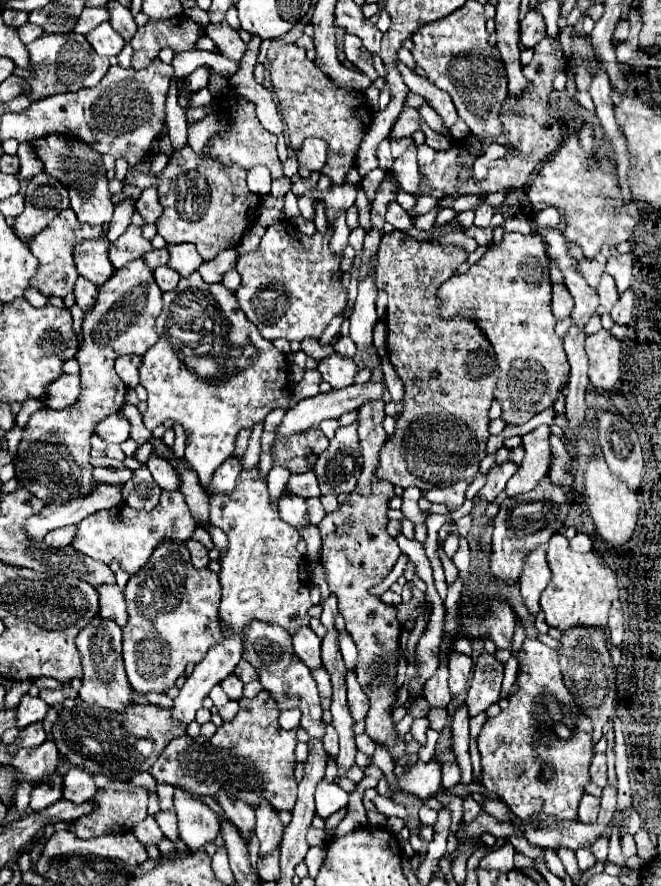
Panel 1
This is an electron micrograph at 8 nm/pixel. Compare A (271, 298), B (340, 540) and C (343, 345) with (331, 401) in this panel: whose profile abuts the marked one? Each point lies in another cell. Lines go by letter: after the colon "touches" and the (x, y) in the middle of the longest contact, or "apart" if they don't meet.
A: apart
B: touches (368, 400)
C: apart

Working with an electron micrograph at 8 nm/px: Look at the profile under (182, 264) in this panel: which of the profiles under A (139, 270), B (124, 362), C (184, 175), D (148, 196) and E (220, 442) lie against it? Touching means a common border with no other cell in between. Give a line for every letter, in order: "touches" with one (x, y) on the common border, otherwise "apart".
A: apart
B: apart
C: touches (191, 244)
D: apart
E: touches (189, 275)

